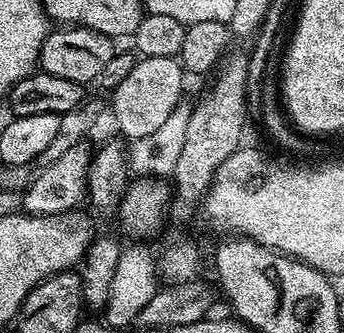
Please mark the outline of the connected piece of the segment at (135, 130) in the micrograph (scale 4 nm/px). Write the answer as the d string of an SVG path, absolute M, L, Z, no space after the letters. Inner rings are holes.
M153 56L140 57L136 61L129 76L109 94L109 114L115 117L120 132L127 140L149 136L184 101L183 78L185 79L185 71L178 58Z

